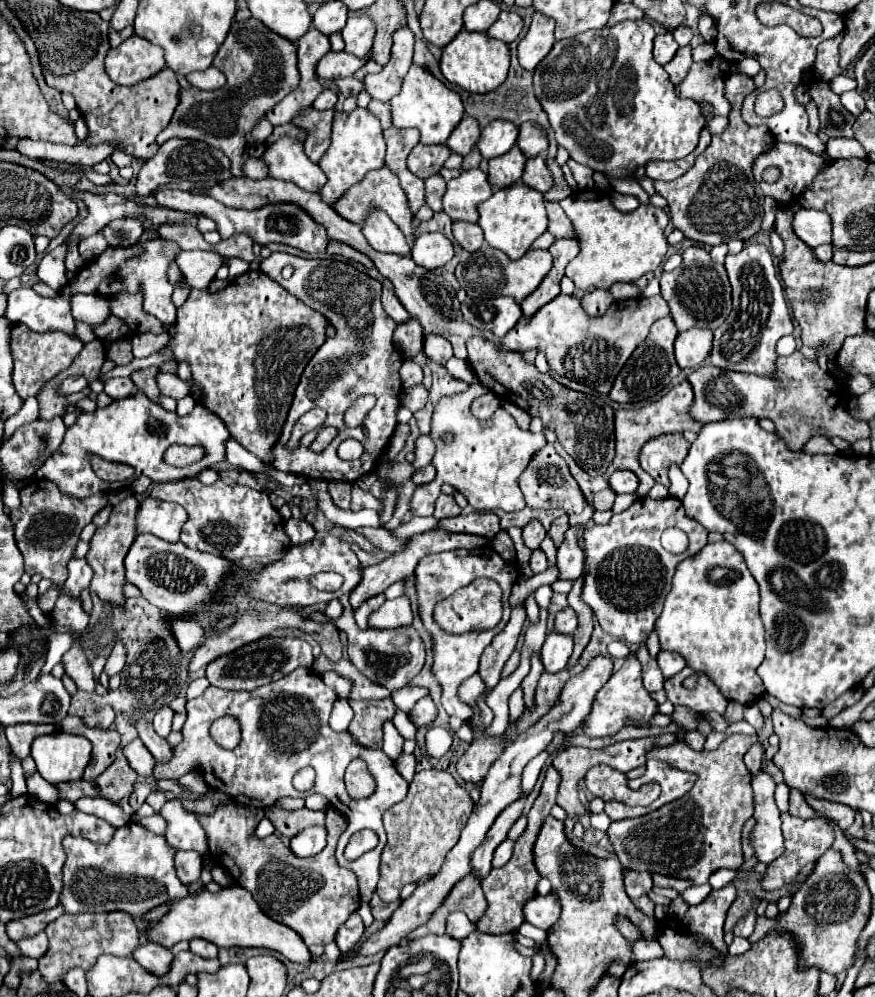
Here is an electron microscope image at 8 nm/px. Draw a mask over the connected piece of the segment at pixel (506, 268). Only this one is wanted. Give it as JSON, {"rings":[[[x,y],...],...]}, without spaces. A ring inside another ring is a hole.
{"rings":[[[485,243],[481,249],[477,249],[475,253],[469,253],[463,261],[459,261],[459,265],[455,269],[455,277],[461,285],[461,289],[465,289],[469,297],[503,297],[503,295],[509,295],[517,303],[521,303],[545,279],[545,275],[551,269],[551,263],[553,261],[551,261],[549,251],[529,249],[521,259],[511,261],[503,251],[497,251]]]}

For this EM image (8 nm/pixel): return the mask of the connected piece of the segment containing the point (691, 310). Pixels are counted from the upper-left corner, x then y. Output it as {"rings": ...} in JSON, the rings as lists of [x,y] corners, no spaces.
{"rings":[[[693,245],[683,251],[683,263],[671,271],[663,273],[661,279],[661,297],[671,307],[671,317],[679,331],[687,331],[691,327],[717,329],[727,313],[731,311],[731,285],[727,279],[727,271],[723,265],[711,261],[709,251],[705,247]]]}

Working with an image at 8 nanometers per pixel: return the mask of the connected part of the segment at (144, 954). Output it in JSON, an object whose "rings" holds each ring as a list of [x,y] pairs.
{"rings":[[[147,941],[147,943],[143,943],[141,947],[135,949],[133,959],[139,961],[139,965],[143,965],[149,973],[153,973],[157,977],[163,977],[171,969],[173,955],[163,945],[153,943],[153,941]]]}

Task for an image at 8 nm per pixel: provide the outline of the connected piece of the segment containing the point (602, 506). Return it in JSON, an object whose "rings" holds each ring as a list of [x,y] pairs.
{"rings":[[[603,489],[595,495],[595,501],[593,501],[593,507],[599,509],[599,511],[607,511],[611,509],[616,498],[616,493],[613,493],[613,489]]]}

